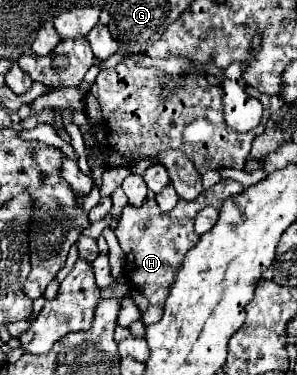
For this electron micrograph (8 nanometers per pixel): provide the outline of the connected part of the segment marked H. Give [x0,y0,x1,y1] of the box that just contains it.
[115,180,243,326]

